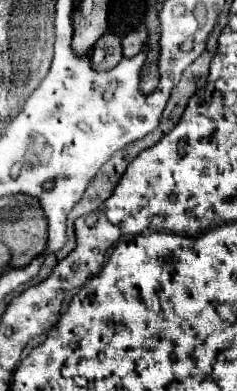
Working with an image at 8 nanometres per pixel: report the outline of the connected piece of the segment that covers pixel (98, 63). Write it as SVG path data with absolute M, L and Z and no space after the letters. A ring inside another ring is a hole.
M105 33L101 37L101 41L95 43L89 59L95 71L107 71L113 69L119 61L121 61L123 53L121 53L121 39L113 33Z

